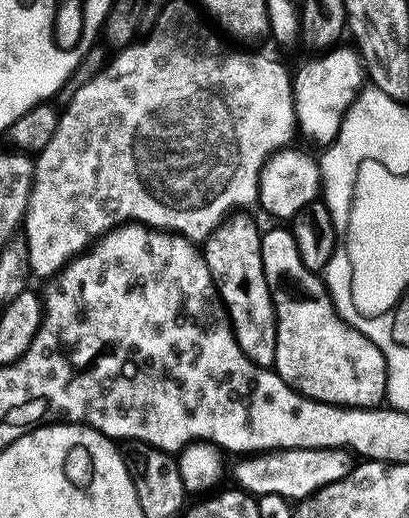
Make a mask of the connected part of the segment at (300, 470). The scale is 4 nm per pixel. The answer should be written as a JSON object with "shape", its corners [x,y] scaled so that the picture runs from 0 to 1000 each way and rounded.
{"shape":[[[689,867],[606,878],[579,890],[587,892],[577,898],[575,934],[584,942],[619,956],[667,952],[707,963],[748,961],[807,932],[826,932],[826,925],[846,925],[875,896],[856,867]]]}

